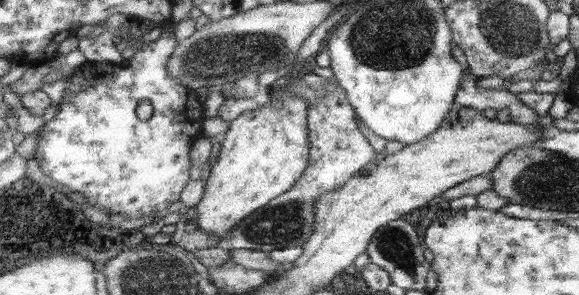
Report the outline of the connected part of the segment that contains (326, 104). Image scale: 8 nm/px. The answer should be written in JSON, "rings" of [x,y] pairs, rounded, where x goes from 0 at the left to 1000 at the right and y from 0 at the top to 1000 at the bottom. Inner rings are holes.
{"rings":[[[541,244],[530,247],[522,268],[541,305],[554,305],[558,319],[565,319],[554,342],[535,356],[532,407],[537,508],[532,569],[506,637],[437,719],[406,766],[406,776],[396,783],[396,800],[382,810],[385,837],[461,858],[501,834],[525,834],[541,793],[541,756],[547,732],[544,725],[547,671],[561,651],[596,627],[613,586],[651,532],[648,502],[641,495],[641,481],[634,475],[634,461],[620,427],[622,400],[617,376],[603,346],[599,308],[589,295],[587,278],[575,261],[558,264]]]}

